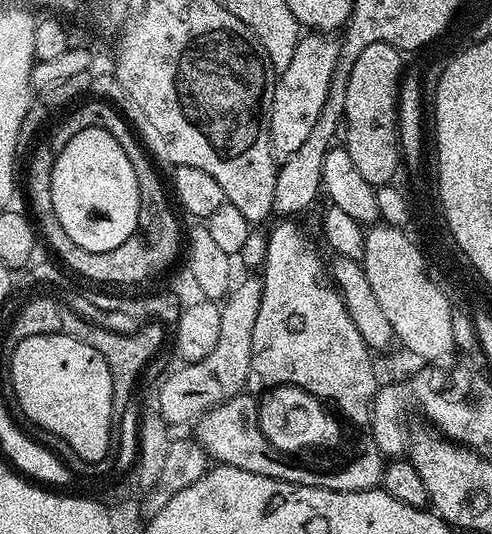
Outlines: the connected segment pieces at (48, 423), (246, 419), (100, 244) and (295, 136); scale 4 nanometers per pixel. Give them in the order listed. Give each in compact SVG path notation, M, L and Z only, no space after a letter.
M42 334L22 338L16 348L11 349L12 392L20 412L32 424L37 424L44 432L57 436L68 443L68 448L88 466L102 462L110 446L112 382L110 367L106 358L93 347L76 338L62 334Z
M241 394L230 398L224 404L214 406L205 416L195 421L194 439L207 450L213 461L221 465L246 470L250 474L262 474L266 478L278 478L282 482L316 487L312 473L317 469L289 460L282 455L277 445L268 441L266 434L262 434L258 422L257 403L255 395Z
M104 129L82 130L66 143L54 162L50 194L57 220L66 230L66 234L86 251L114 250L131 236L137 235L140 226L140 195L136 171L134 166L130 166L126 151L122 150L122 146L118 146L117 139Z
M328 34L301 35L294 58L290 58L290 66L276 77L270 114L270 142L277 161L283 162L287 156L294 154L294 150L298 150L298 146L302 146L302 142L306 142L310 130L314 130L314 122L318 122L321 112L329 107L332 75L336 72L336 63L342 60L341 45L337 41L335 44L332 39Z

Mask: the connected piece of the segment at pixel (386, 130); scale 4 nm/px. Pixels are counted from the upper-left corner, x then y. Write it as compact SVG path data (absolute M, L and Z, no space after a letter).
M374 42L374 46L366 46L366 50L362 50L358 53L356 57L351 61L352 69L348 72L348 85L344 88L344 120L342 116L342 124L344 124L348 129L343 129L342 140L344 136L343 143L348 149L350 158L354 158L354 166L358 166L358 170L362 173L362 178L366 178L366 182L370 182L373 186L387 185L389 181L392 180L391 176L395 174L396 167L402 164L402 158L395 151L395 140L393 140L393 115L392 115L392 105L395 99L394 85L396 80L396 70L397 70L397 59L396 52L393 52L391 48L385 47L382 42Z

